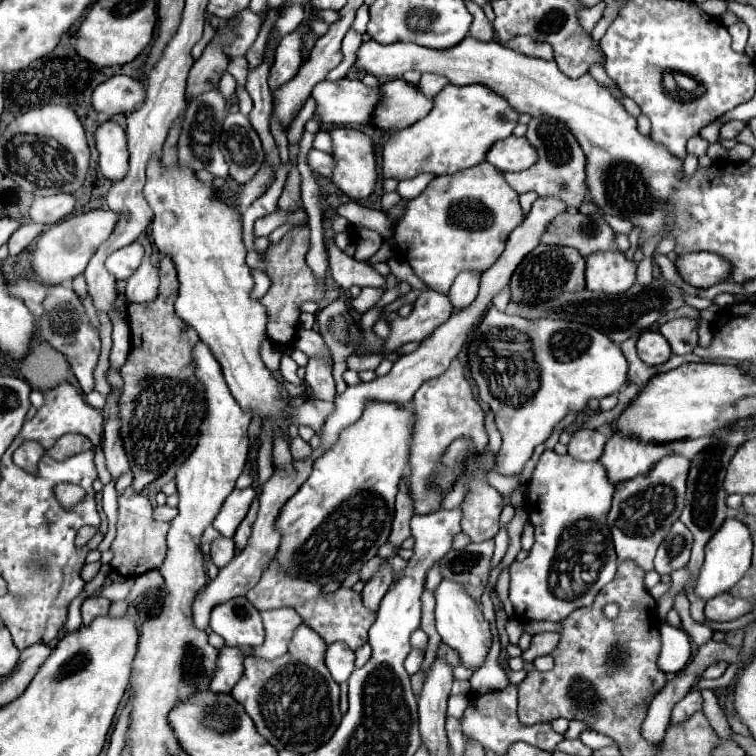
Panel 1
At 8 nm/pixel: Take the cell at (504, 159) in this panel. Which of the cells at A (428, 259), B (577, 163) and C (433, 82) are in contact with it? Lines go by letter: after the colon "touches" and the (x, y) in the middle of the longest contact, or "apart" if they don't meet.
A: touches (494, 166)
B: touches (532, 163)
C: apart

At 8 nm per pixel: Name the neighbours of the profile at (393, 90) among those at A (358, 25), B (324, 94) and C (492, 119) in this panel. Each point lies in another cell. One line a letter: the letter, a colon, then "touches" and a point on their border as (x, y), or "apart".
A: apart
B: touches (378, 105)
C: touches (418, 119)

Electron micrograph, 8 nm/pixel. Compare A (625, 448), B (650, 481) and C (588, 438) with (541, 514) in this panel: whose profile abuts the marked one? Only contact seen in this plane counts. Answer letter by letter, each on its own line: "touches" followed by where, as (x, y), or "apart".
A: touches (607, 472)
B: touches (608, 525)
C: touches (581, 461)

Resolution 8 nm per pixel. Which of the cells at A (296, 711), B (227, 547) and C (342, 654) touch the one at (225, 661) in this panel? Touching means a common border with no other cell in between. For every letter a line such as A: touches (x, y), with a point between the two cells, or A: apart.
A: touches (241, 675)
B: apart
C: apart

